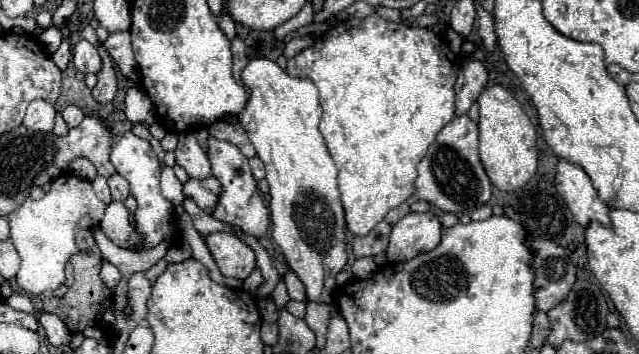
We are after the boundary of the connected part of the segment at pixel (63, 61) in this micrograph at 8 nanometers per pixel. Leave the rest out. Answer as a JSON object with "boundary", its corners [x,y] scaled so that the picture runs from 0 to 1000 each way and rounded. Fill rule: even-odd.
{"boundary":[[[100,71],[97,76],[97,93],[100,93],[100,116],[97,116],[97,127],[91,133],[91,144],[88,150],[81,150],[81,172],[88,178],[88,189],[94,195],[94,201],[103,201],[103,189],[106,189],[106,178],[110,178],[110,116],[106,116],[106,76]]]}

